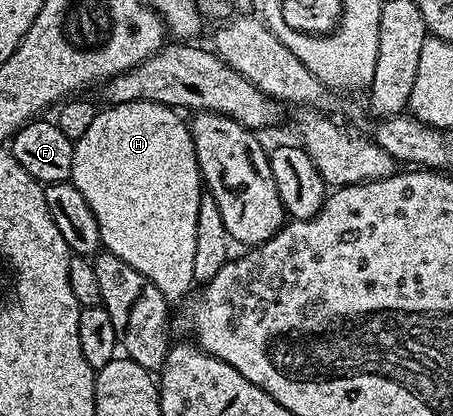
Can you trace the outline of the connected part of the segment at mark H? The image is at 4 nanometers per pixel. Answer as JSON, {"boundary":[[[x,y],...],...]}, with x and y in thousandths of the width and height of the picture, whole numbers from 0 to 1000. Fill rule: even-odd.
{"boundary":[[[325,240],[227,257],[216,279],[203,284],[203,303],[194,303],[185,332],[163,339],[159,409],[152,430],[155,440],[168,447],[168,457],[177,457],[177,466],[185,466],[194,495],[203,495],[203,514],[212,514],[212,543],[221,543],[221,572],[225,575],[223,594],[236,606],[256,611],[256,620],[274,620],[274,630],[283,630],[283,639],[291,639],[291,649],[309,649],[309,659],[318,659],[318,668],[327,668],[327,678],[336,678],[336,688],[344,688],[344,697],[353,697],[353,707],[362,707],[369,724],[375,726],[393,719],[400,724],[433,683],[424,659],[424,627],[433,611],[433,514],[442,505],[442,476],[450,469],[446,413],[437,404],[433,361],[419,329],[419,303],[406,288],[402,298],[402,288],[393,279],[400,276],[366,250],[347,250]]]}

